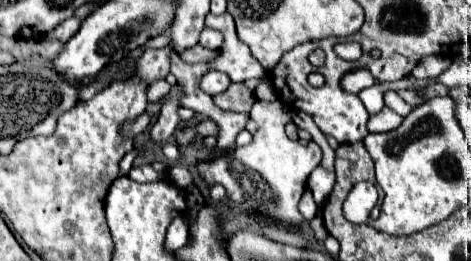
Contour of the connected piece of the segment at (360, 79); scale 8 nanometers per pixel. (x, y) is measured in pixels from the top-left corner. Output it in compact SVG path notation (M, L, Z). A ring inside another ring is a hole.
M358 69L346 74L340 85L347 92L358 94L364 88L371 87L375 84L372 74L367 69Z

